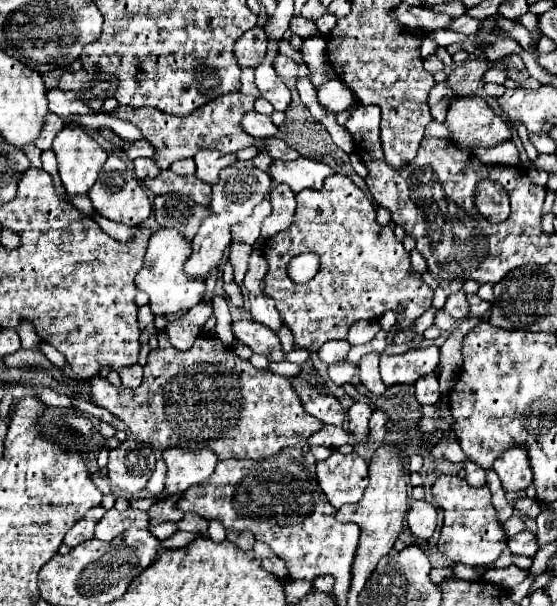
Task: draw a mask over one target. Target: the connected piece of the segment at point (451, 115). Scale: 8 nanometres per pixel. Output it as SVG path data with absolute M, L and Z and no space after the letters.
M478 96L454 100L448 108L446 124L450 140L466 152L474 152L480 146L492 148L512 138L510 124Z

